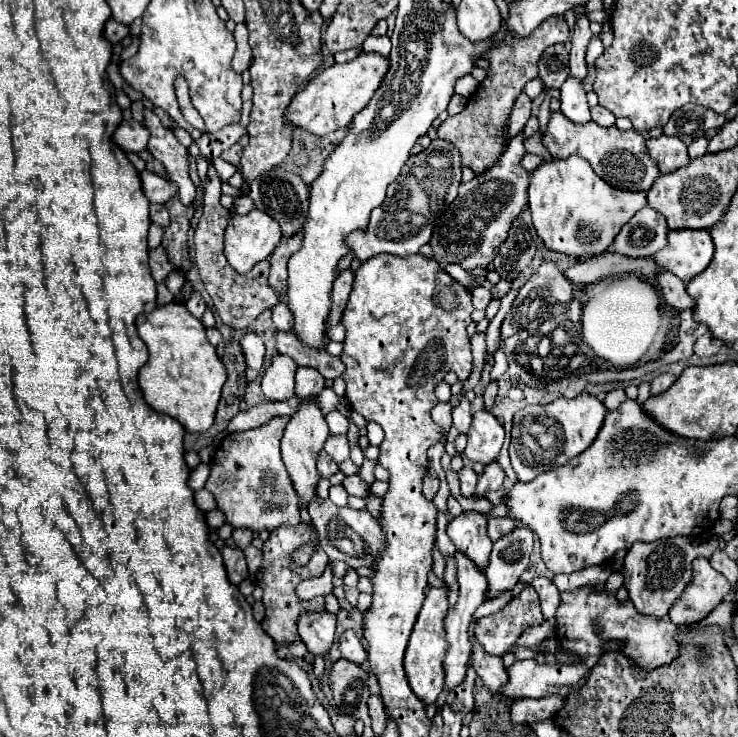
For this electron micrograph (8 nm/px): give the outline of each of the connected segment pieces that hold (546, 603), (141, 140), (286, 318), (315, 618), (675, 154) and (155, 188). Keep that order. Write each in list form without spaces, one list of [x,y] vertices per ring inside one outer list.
[[[535,578],[531,582],[531,586],[537,590],[539,594],[539,600],[541,600],[541,610],[543,610],[543,616],[549,620],[549,618],[555,618],[555,612],[557,608],[561,606],[561,594],[559,590],[555,588],[555,584],[549,580],[549,578]]]
[[[129,120],[119,124],[119,128],[113,134],[113,142],[119,144],[119,148],[123,148],[125,152],[143,152],[147,150],[149,136],[149,130],[141,122]]]
[[[279,302],[273,306],[273,322],[277,326],[277,330],[281,332],[293,332],[293,312],[289,310],[289,306],[285,302]]]
[[[305,614],[299,620],[299,632],[303,644],[313,656],[325,656],[335,642],[335,616],[323,614]]]
[[[663,134],[661,138],[649,138],[645,144],[649,158],[655,160],[659,168],[659,174],[671,174],[689,162],[687,146],[679,138],[669,138]]]
[[[149,170],[141,172],[141,184],[143,184],[143,192],[145,196],[153,202],[153,204],[165,204],[169,202],[173,196],[179,194],[179,188],[173,180],[163,178],[159,174],[153,174]]]

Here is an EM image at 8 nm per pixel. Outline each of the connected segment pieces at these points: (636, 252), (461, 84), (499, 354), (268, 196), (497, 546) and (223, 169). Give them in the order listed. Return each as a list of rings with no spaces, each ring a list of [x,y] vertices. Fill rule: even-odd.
[[[641,208],[615,236],[615,252],[629,258],[649,258],[667,244],[665,216],[653,208]]]
[[[469,74],[469,76],[463,76],[461,80],[457,80],[457,84],[455,84],[455,92],[457,94],[461,94],[461,96],[465,96],[465,98],[469,98],[473,92],[475,92],[475,88],[477,88],[477,82],[475,82],[475,78]]]
[[[501,346],[497,352],[495,352],[495,364],[493,364],[493,370],[491,370],[491,380],[499,380],[507,370],[507,356],[505,356],[505,348]]]
[[[271,170],[265,176],[259,176],[251,184],[249,196],[253,198],[253,202],[255,202],[255,206],[259,210],[263,210],[265,214],[269,214],[273,220],[279,222],[285,240],[303,230],[303,224],[305,224],[307,212],[309,212],[309,186],[305,186],[301,178],[297,178],[297,176],[289,174],[289,172]]]
[[[525,526],[515,528],[509,536],[503,536],[493,544],[489,564],[485,566],[487,600],[501,596],[519,582],[519,576],[529,566],[529,554],[533,548],[533,532]]]
[[[215,158],[215,160],[213,160],[213,166],[215,166],[215,170],[217,170],[221,182],[227,182],[227,180],[237,172],[237,168],[235,168],[233,164],[225,162],[223,158]]]

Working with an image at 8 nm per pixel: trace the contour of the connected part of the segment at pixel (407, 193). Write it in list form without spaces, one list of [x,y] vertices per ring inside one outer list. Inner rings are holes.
[[[435,138],[431,140],[429,148],[425,148],[421,154],[415,154],[411,156],[407,162],[405,162],[405,168],[401,170],[401,174],[397,176],[397,180],[389,186],[387,190],[387,198],[381,206],[377,206],[373,212],[371,212],[371,224],[367,230],[355,230],[351,232],[347,238],[345,238],[345,246],[353,252],[353,256],[357,260],[369,260],[371,256],[375,254],[395,254],[395,256],[409,256],[409,254],[417,254],[419,248],[423,244],[429,242],[431,238],[431,232],[435,228],[435,222],[441,218],[445,206],[449,206],[455,196],[457,196],[457,188],[461,184],[461,152],[457,150],[457,146],[449,140],[441,140],[441,138]]]

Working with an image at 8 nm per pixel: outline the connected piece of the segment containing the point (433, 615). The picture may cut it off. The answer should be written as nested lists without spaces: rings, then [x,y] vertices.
[[[443,584],[439,588],[435,588],[435,586],[429,588],[429,592],[425,596],[425,602],[423,602],[423,606],[419,610],[417,622],[413,626],[407,652],[405,652],[405,672],[407,672],[409,686],[425,704],[435,702],[437,696],[443,690],[443,684],[445,684],[443,660],[445,660],[445,654],[447,654],[447,648],[449,648],[447,638],[445,638],[447,636],[447,632],[445,632],[445,616],[449,612],[447,598],[449,598],[447,584]]]

